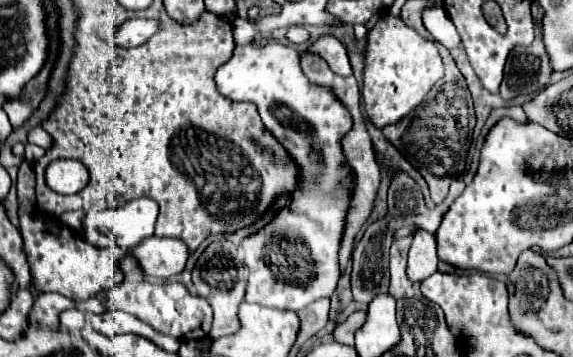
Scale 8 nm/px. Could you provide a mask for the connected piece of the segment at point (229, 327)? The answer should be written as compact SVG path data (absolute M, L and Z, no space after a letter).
M201 268L193 270L193 284L197 288L197 294L207 298L207 302L213 308L213 330L211 338L217 340L221 336L237 332L239 320L237 320L237 308L243 302L245 296L245 278L237 276L237 284L229 284L229 288L209 288L205 280L201 280Z

